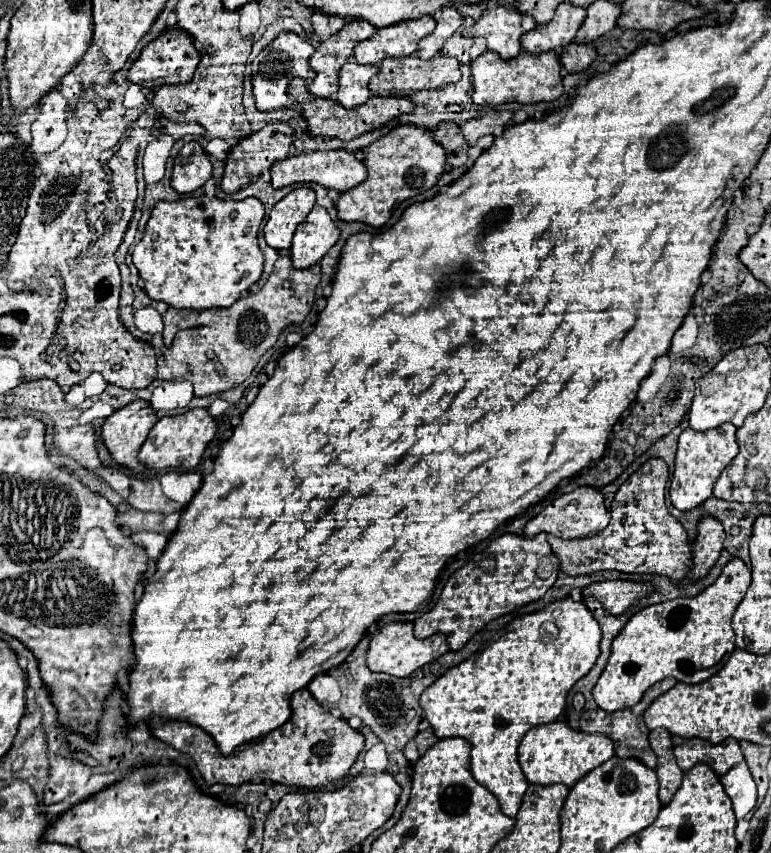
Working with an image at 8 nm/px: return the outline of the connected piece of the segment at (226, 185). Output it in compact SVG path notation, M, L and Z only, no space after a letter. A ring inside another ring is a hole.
M275 122L275 124L267 124L259 132L247 136L239 144L235 144L225 160L225 174L223 174L223 182L221 182L223 192L227 192L227 194L237 192L239 188L247 186L255 176L259 176L263 170L269 170L275 162L285 160L291 142L293 142L293 128L289 124Z

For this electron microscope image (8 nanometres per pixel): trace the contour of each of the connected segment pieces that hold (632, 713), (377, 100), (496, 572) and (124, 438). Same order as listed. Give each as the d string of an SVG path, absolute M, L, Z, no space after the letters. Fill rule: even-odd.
M665 678L665 680L657 682L657 684L653 684L653 688L649 688L649 692L645 692L645 696L641 698L641 702L635 704L633 708L625 708L625 710L617 710L617 712L605 712L605 710L583 712L581 720L579 720L581 730L583 732L597 732L597 734L603 734L603 736L611 738L613 744L615 744L615 754L619 758L635 758L635 760L641 760L645 766L655 768L657 760L655 760L655 754L653 754L653 750L649 746L649 740L647 740L649 730L647 730L647 726L643 722L643 712L649 708L649 704L657 696L661 696L663 692L667 692L669 688L673 688L675 684L677 684L677 680L673 680L673 678Z
M293 78L289 82L289 98L293 102L297 102L301 108L303 108L303 118L307 120L307 132L311 138L315 136L323 136L323 138L341 138L341 140L353 140L365 132L371 132L371 130L377 130L381 126L385 126L389 120L393 120L395 116L399 114L405 114L405 112L413 112L413 102L407 100L407 98L383 98L383 96L371 96L365 104L353 108L353 110L347 110L343 106L339 106L337 102L329 100L329 98L317 98L313 96L307 86L305 86L305 80L301 78Z
M503 534L489 544L483 560L469 560L447 580L435 608L415 620L415 636L423 640L441 632L447 636L449 650L461 650L491 620L543 598L555 584L557 574L559 560L553 556L545 534L535 538Z
M135 400L113 412L103 424L103 442L117 464L141 472L145 464L139 464L139 448L143 446L149 430L157 424L157 412L145 400Z

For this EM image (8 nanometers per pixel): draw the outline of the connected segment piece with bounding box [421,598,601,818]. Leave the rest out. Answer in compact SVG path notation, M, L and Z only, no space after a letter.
M573 598L551 602L539 612L525 614L513 620L501 632L499 640L495 640L483 652L473 654L457 668L445 672L421 694L421 708L425 710L425 716L435 736L465 738L471 744L471 774L479 784L483 784L489 792L497 796L503 814L515 818L523 794L529 786L517 762L517 746L521 738L529 728L539 724L551 724L561 716L569 690L595 664L599 656L599 640L601 628L583 602L575 602Z

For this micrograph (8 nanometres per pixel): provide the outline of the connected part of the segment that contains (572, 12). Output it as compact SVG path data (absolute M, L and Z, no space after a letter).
M563 2L557 6L555 16L549 24L537 26L535 30L521 36L521 46L531 54L541 54L545 50L559 50L575 38L583 20L585 20L583 8Z

